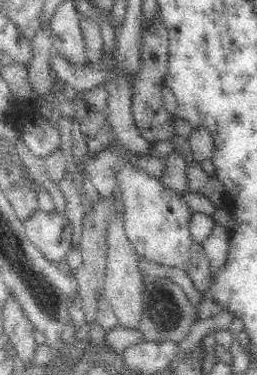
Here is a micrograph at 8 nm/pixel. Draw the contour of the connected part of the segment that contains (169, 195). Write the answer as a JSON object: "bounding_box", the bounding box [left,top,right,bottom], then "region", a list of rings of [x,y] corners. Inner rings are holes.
{"bounding_box":[107,137,214,293],"region":[[[115,137],[109,142],[107,150],[110,150],[117,159],[115,190],[121,195],[126,237],[138,256],[149,262],[186,270],[196,290],[207,293],[214,274],[209,271],[209,262],[202,245],[191,239],[191,233],[189,233],[192,215],[190,207],[183,203],[183,199],[175,191],[167,189],[159,179],[149,176],[138,165],[128,160]]]}

